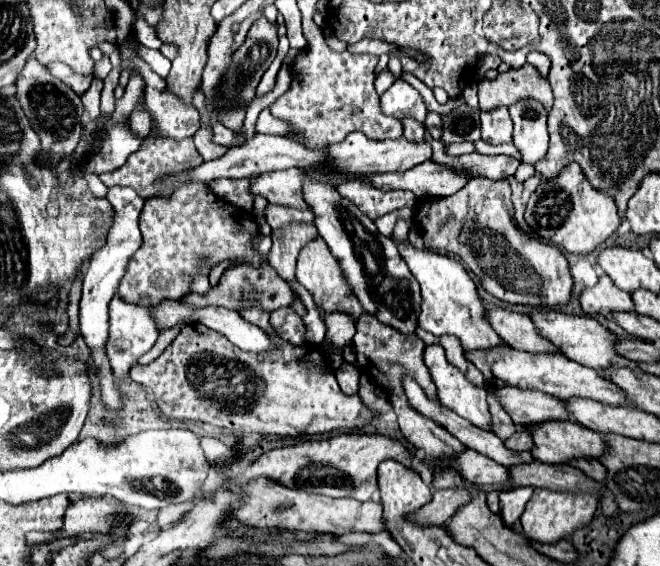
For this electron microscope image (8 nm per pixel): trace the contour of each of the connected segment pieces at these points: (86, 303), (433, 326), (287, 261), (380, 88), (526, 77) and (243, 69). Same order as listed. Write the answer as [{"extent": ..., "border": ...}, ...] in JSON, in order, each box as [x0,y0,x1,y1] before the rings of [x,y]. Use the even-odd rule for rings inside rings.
[{"extent":[80,188,144,428],"border":[[[108,188],[106,198],[110,200],[112,208],[114,208],[114,224],[112,230],[108,232],[108,240],[106,244],[92,256],[88,270],[84,274],[84,282],[82,282],[82,300],[80,300],[80,334],[90,350],[90,368],[94,370],[98,382],[100,382],[100,396],[102,396],[102,404],[104,408],[112,414],[112,420],[108,422],[108,426],[118,428],[122,426],[120,420],[120,412],[124,408],[122,400],[120,400],[120,392],[114,384],[114,372],[112,366],[108,366],[108,354],[104,352],[104,342],[108,340],[108,302],[110,298],[116,294],[118,284],[126,272],[126,264],[132,258],[132,254],[140,248],[142,244],[142,234],[138,228],[138,214],[142,212],[144,200],[132,192],[132,188]]]},{"extent":[398,244,508,352],"border":[[[412,244],[398,246],[402,258],[406,260],[410,272],[416,276],[422,288],[422,312],[418,318],[418,326],[426,332],[440,336],[440,334],[454,334],[460,338],[464,352],[472,350],[486,350],[494,346],[508,346],[494,328],[488,324],[486,306],[478,294],[476,282],[468,276],[460,262],[450,256],[442,256],[430,250],[418,250]]]},{"extent":[268,224,318,282],"border":[[[290,224],[284,230],[274,230],[274,246],[268,252],[268,264],[278,272],[286,282],[296,282],[296,256],[304,244],[318,238],[314,226],[308,224]]]},{"extent":[376,68,394,94],"border":[[[384,68],[376,78],[376,92],[384,94],[392,86],[392,82],[394,82],[394,76],[388,72],[388,68]]]},{"extent":[478,64,552,110],"border":[[[524,64],[518,70],[508,70],[498,74],[496,80],[482,80],[478,84],[478,98],[482,110],[494,110],[500,106],[512,106],[516,100],[540,100],[544,110],[552,108],[552,90],[548,80],[540,78],[538,70],[532,64]]]},{"extent":[208,18,278,112],"border":[[[258,18],[252,28],[248,30],[248,36],[244,40],[244,44],[232,54],[232,62],[226,70],[226,74],[220,80],[220,86],[216,88],[218,94],[214,98],[214,104],[208,104],[208,108],[218,108],[218,112],[222,110],[230,110],[230,108],[246,108],[254,96],[256,96],[256,86],[262,78],[262,74],[266,72],[268,64],[274,60],[276,56],[276,48],[278,48],[278,36],[276,36],[276,26],[270,24],[266,18]]]}]

